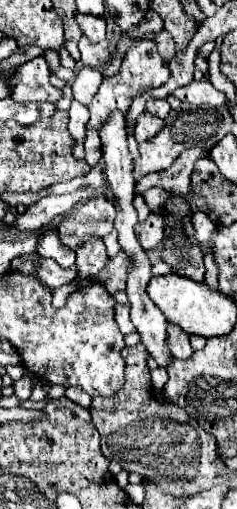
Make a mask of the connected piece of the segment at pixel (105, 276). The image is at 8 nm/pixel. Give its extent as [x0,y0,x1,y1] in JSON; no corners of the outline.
[96,251,130,293]

